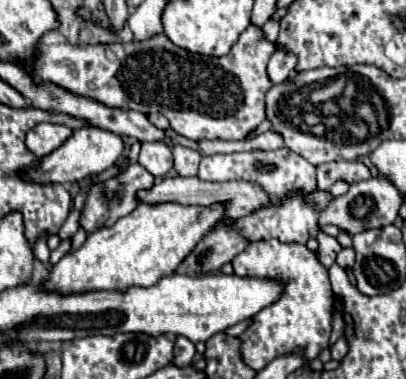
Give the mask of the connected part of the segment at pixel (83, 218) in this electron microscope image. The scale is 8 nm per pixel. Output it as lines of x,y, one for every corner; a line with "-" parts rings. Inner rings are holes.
138,163
128,165
128,169
116,177
110,177
102,183
92,183
86,193
86,203
82,207
82,213
80,213
80,227
86,233
94,233
102,227
112,227
118,219
130,215
138,207
136,193
142,189
148,191
148,189
152,189
152,185
154,185
154,177

